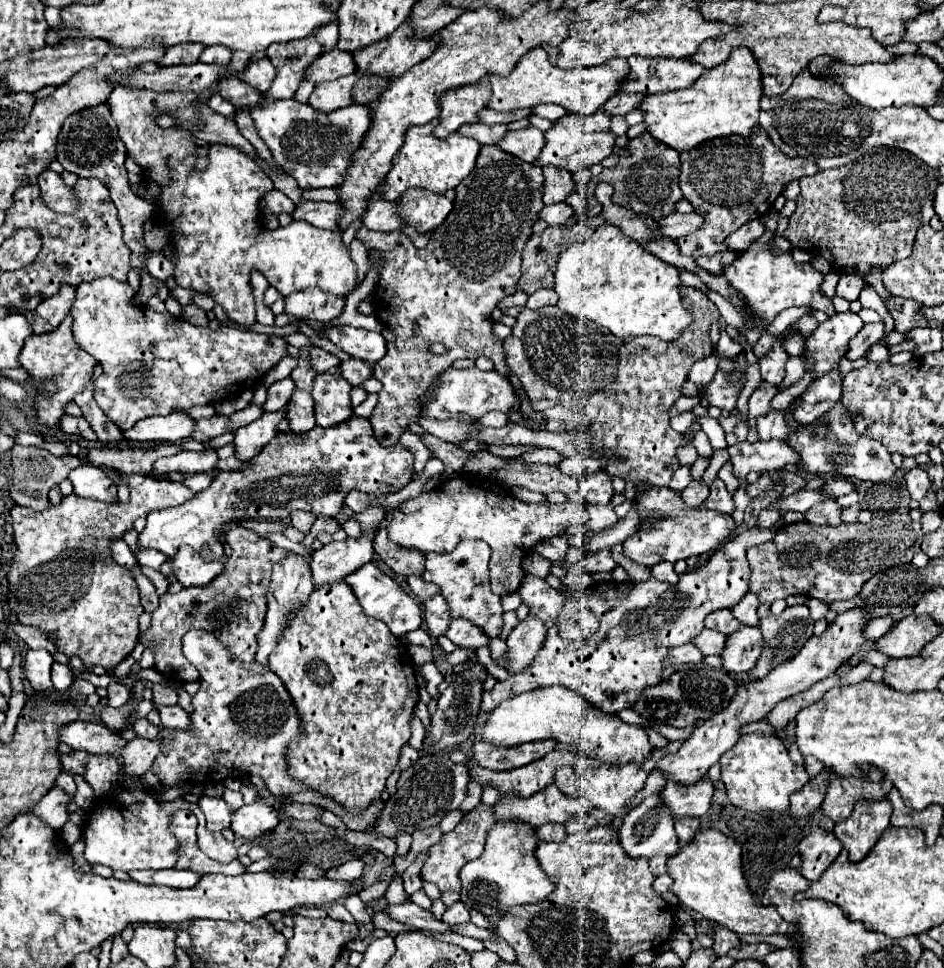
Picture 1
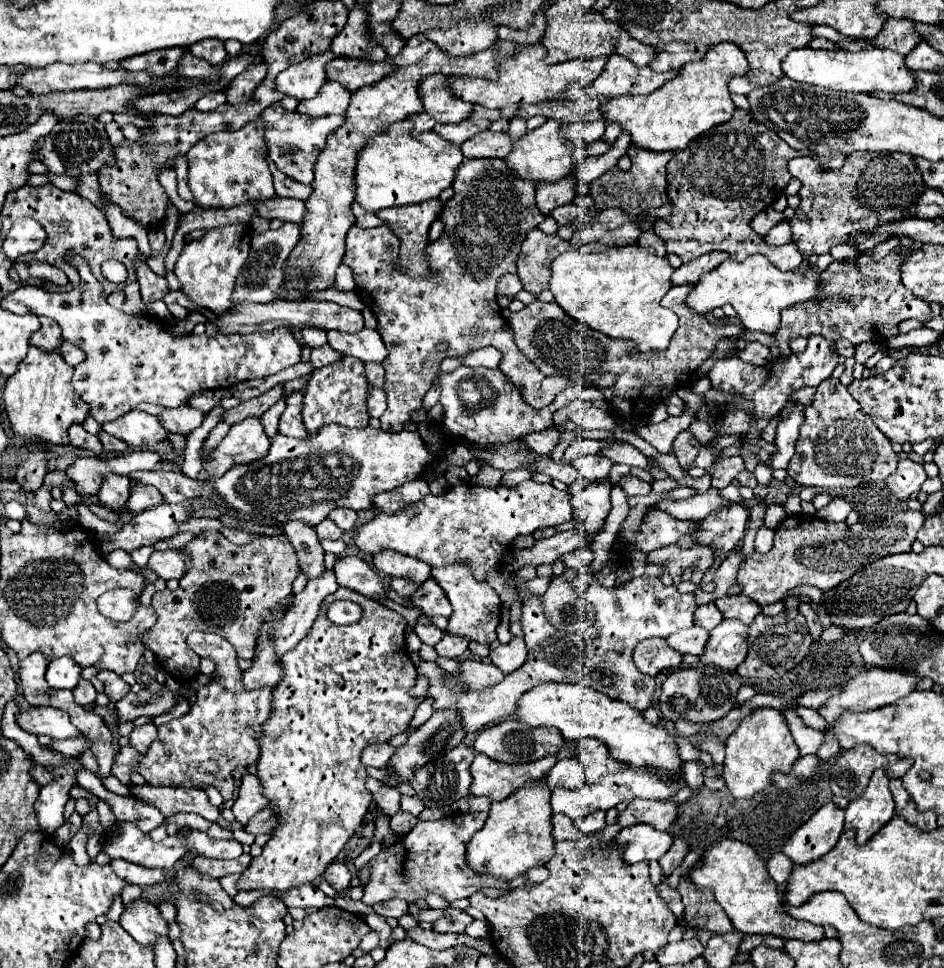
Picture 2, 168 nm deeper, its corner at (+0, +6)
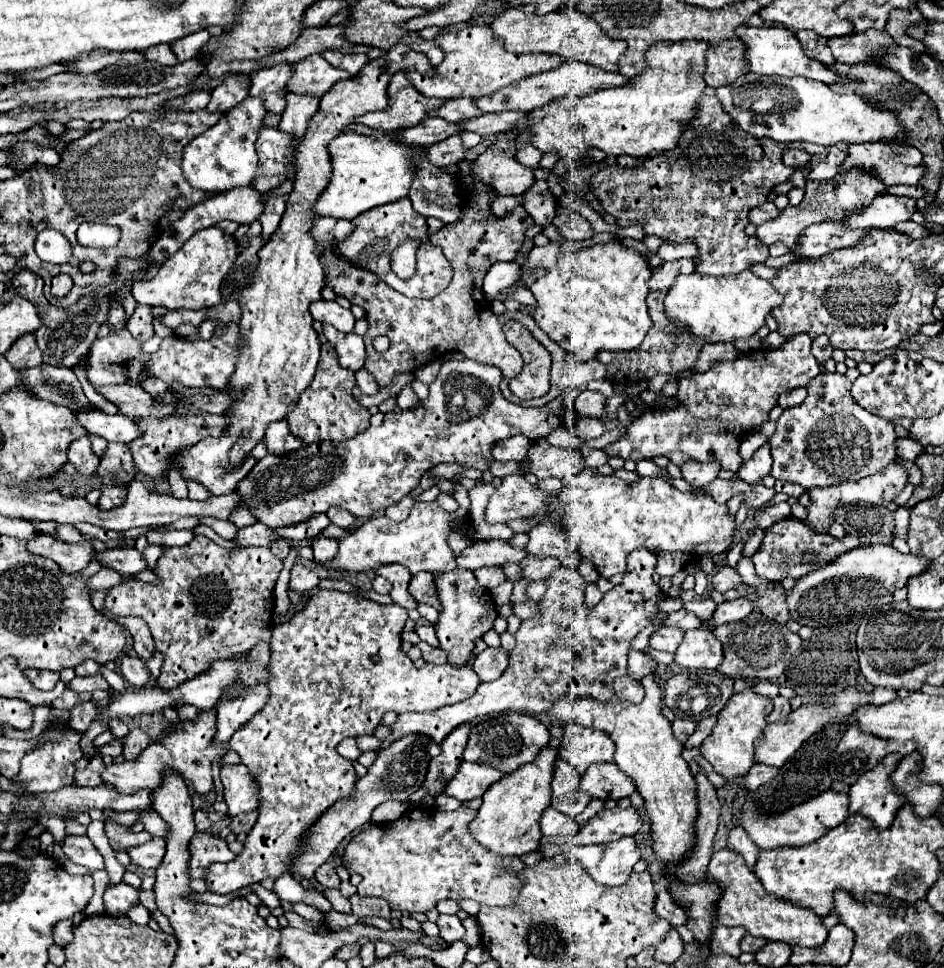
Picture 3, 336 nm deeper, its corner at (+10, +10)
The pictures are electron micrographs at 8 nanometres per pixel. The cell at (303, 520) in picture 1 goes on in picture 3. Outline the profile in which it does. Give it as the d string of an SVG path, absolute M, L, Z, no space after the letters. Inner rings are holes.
M294 564L294 568L290 570L288 588L298 594L306 594L306 592L312 592L318 586L318 582L320 582L320 578L316 572L312 572L310 568L306 568L302 564Z

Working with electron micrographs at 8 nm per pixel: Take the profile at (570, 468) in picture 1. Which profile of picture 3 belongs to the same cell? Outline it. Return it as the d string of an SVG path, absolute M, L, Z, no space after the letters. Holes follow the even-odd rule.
M590 446L582 448L582 456L584 456L584 462L586 462L588 468L600 468L602 464L608 462L608 454L604 450L590 448Z

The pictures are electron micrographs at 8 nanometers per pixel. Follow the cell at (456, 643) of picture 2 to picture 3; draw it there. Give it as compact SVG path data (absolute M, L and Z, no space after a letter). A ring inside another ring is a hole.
M418 642L418 648L420 648L422 658L424 658L426 662L430 662L430 664L446 664L444 652L440 652L440 648L432 648L432 646L424 644L424 642Z

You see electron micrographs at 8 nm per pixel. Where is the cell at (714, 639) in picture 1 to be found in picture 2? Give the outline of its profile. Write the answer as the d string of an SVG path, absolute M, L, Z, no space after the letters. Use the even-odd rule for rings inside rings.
M692 626L688 630L682 632L674 632L674 636L668 638L668 644L672 648L676 648L682 654L696 654L700 656L702 652L706 652L706 644L708 644L710 634L700 628L700 626Z

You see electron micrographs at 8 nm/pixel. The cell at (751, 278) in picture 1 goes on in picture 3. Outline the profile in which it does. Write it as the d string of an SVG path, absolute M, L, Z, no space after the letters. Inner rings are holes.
M750 270L726 278L698 276L698 272L690 276L678 276L664 300L668 320L676 326L670 336L672 342L678 342L682 334L690 334L706 344L734 342L738 338L754 336L764 326L764 318L770 314L770 310L780 304L782 296L770 286L770 282L754 276Z

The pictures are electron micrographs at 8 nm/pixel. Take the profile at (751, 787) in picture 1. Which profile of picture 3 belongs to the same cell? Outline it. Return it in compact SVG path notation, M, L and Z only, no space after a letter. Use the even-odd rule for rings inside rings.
M744 690L744 692L732 694L724 710L718 714L712 734L700 746L702 756L714 766L718 774L722 774L728 780L744 776L754 764L754 738L762 734L766 726L766 716L770 712L772 712L772 700L758 692Z

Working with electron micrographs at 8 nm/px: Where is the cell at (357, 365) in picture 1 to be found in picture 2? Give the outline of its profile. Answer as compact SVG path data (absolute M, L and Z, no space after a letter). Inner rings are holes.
M364 362L364 368L366 368L368 384L372 384L372 386L384 384L384 368L380 362Z

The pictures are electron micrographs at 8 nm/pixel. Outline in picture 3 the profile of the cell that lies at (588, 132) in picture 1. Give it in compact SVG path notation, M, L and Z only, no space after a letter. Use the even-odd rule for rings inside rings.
M498 146L486 148L486 152L472 162L470 176L490 186L498 196L524 194L534 182L532 170L520 166L514 158L508 158Z

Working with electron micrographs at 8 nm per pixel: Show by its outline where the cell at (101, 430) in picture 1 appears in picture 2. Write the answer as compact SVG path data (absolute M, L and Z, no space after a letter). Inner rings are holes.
M102 428L98 432L98 436L100 436L100 442L104 444L104 452L126 452L128 450L128 444L126 442L122 442L120 438L104 432Z

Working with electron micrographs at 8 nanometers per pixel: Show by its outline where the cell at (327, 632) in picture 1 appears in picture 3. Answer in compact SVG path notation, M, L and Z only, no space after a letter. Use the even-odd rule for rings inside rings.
M318 590L318 592L312 594L308 606L306 606L302 612L294 614L288 622L284 622L282 626L276 626L276 628L272 630L272 640L270 640L270 654L272 654L272 656L270 656L270 670L272 670L272 680L270 680L270 686L268 686L268 688L270 688L268 704L264 704L264 708L262 708L260 712L256 712L256 714L252 716L252 720L250 720L244 728L240 728L240 730L232 736L232 740L230 740L232 750L236 750L236 752L240 754L242 762L250 768L250 772L252 772L252 774L258 778L258 782L260 782L260 806L258 806L260 818L258 818L258 822L254 824L254 828L248 832L248 838L246 838L246 842L244 842L244 848L242 848L240 854L234 856L234 860L222 862L222 864L210 864L210 866L206 868L204 880L206 880L206 886L208 886L210 892L214 892L214 894L230 894L230 892L236 892L236 890L240 890L240 888L244 888L244 886L250 886L250 884L254 884L254 882L262 882L264 878L268 878L268 876L264 876L264 874L274 874L272 878L278 878L278 876L290 872L290 862L292 862L296 850L300 848L300 840L302 840L302 836L304 836L304 830L306 830L308 826L314 824L314 820L316 820L316 816L320 816L320 812L324 812L326 808L330 808L330 806L332 806L336 800L340 800L342 796L348 796L348 794L352 792L352 788L354 788L356 772L348 772L348 760L342 758L342 756L336 752L336 746L338 746L338 742L340 742L342 738L348 738L348 736L356 738L356 736L362 736L362 734L372 734L374 728L380 724L382 716L384 716L386 712L390 712L390 710L396 712L396 714L414 712L414 710L436 710L436 708L442 708L442 706L460 702L460 700L466 700L466 698L470 698L470 696L476 692L480 680L476 680L476 674L472 672L470 666L452 668L450 664L432 666L432 664L426 663L424 667L418 670L418 668L412 664L412 660L410 660L410 658L402 652L402 648L400 648L400 646L402 646L400 634L402 634L402 628L404 628L406 620L408 620L408 610L402 608L402 606L398 606L398 604L378 604L378 602L372 602L372 600L366 600L366 598L358 598L358 596L354 596L354 594L344 594L344 592L336 592L336 590ZM374 654L380 656L380 662L378 662L378 664L372 662L372 656L374 656Z

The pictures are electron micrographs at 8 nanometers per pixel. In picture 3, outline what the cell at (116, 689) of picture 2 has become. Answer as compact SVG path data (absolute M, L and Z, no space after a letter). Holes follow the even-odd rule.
M86 660L86 662L78 664L74 668L74 672L76 672L76 676L94 676L94 674L98 674L98 668L100 668L100 664L96 664L94 660Z

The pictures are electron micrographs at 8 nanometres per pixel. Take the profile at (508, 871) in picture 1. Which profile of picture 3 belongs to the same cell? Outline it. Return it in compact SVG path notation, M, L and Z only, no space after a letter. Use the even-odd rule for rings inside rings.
M548 746L532 762L520 766L512 774L502 776L496 784L492 784L492 788L484 792L484 802L478 810L478 816L470 824L470 832L480 844L484 844L500 856L522 856L526 852L536 850L538 840L542 836L538 822L542 812L550 806L552 798L550 780L556 756L558 750Z

